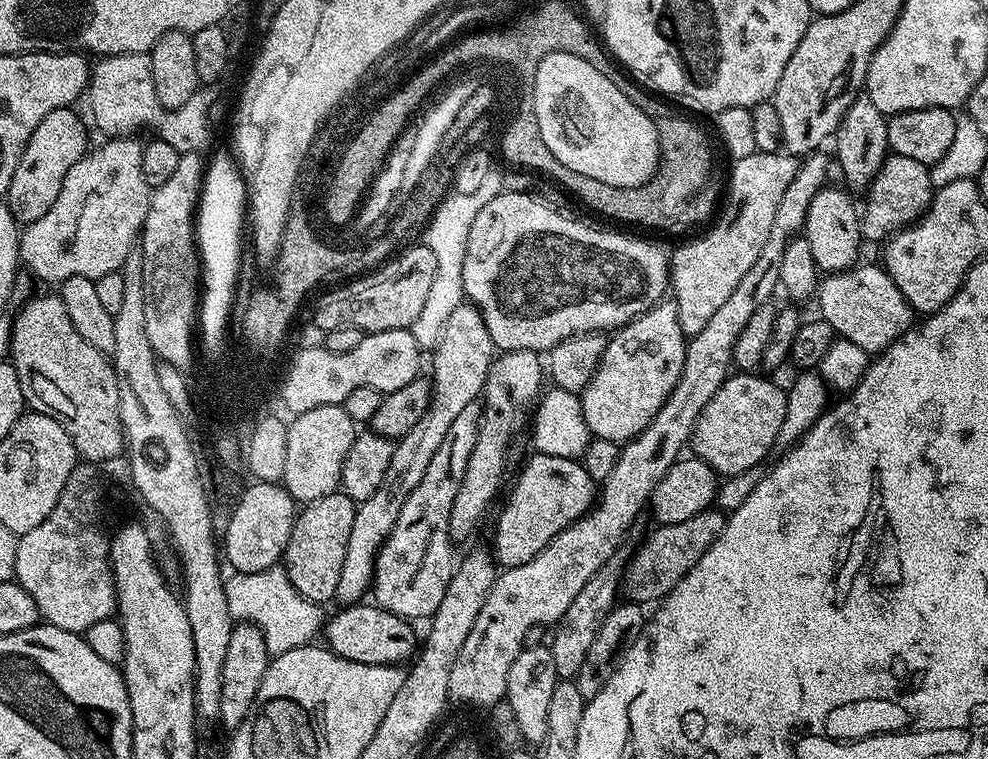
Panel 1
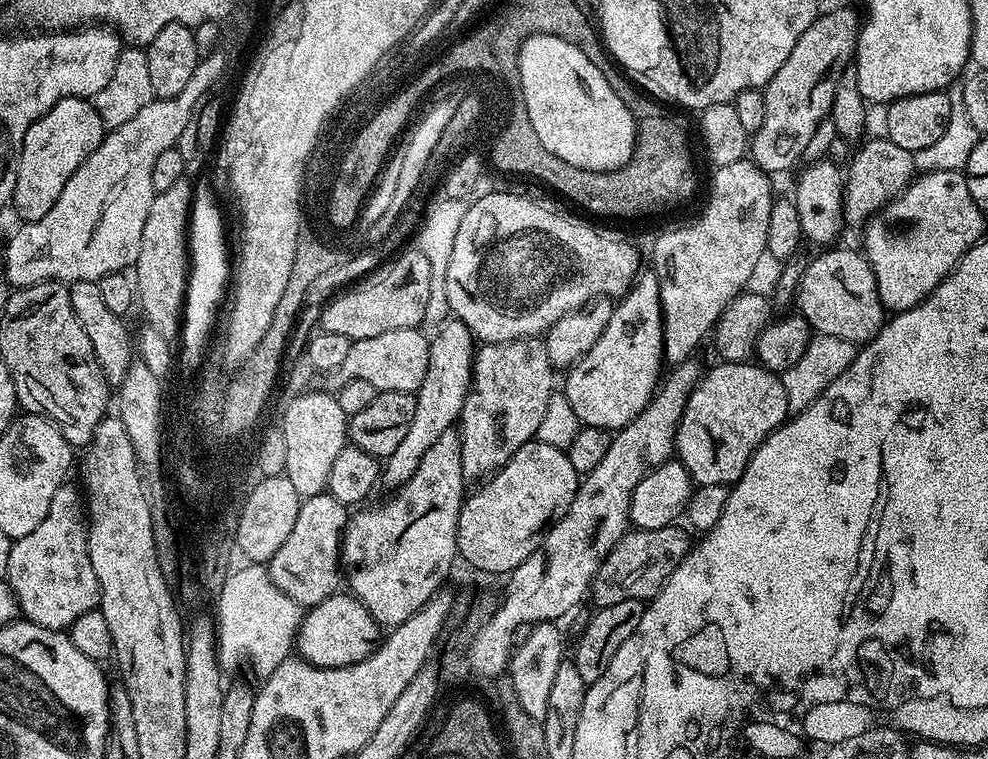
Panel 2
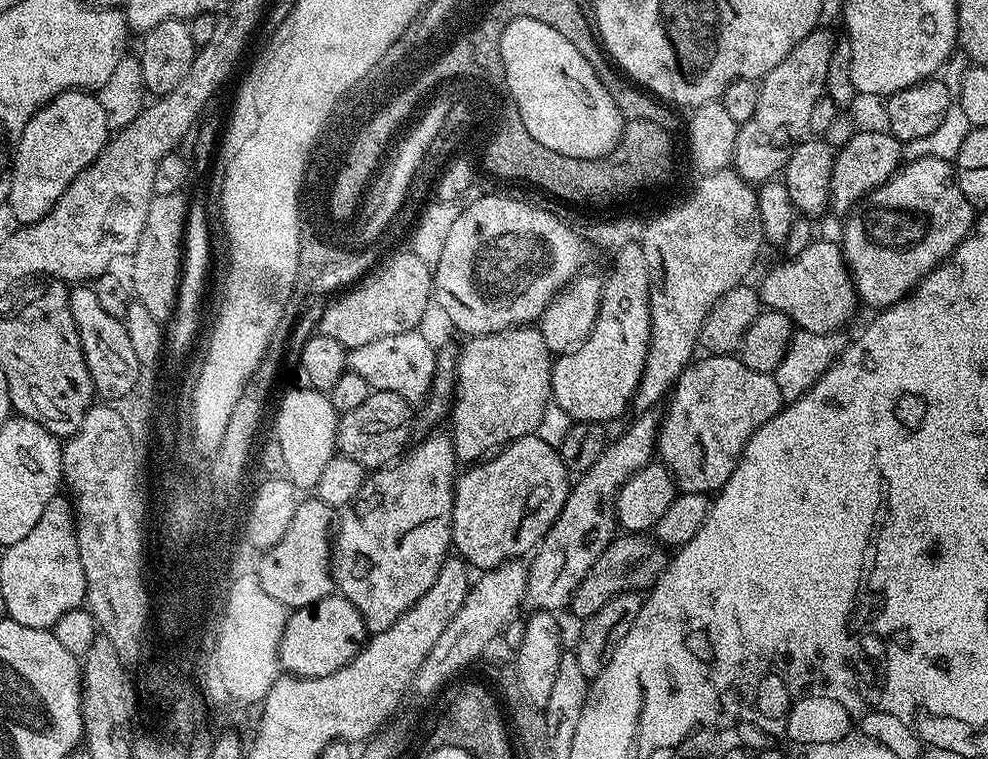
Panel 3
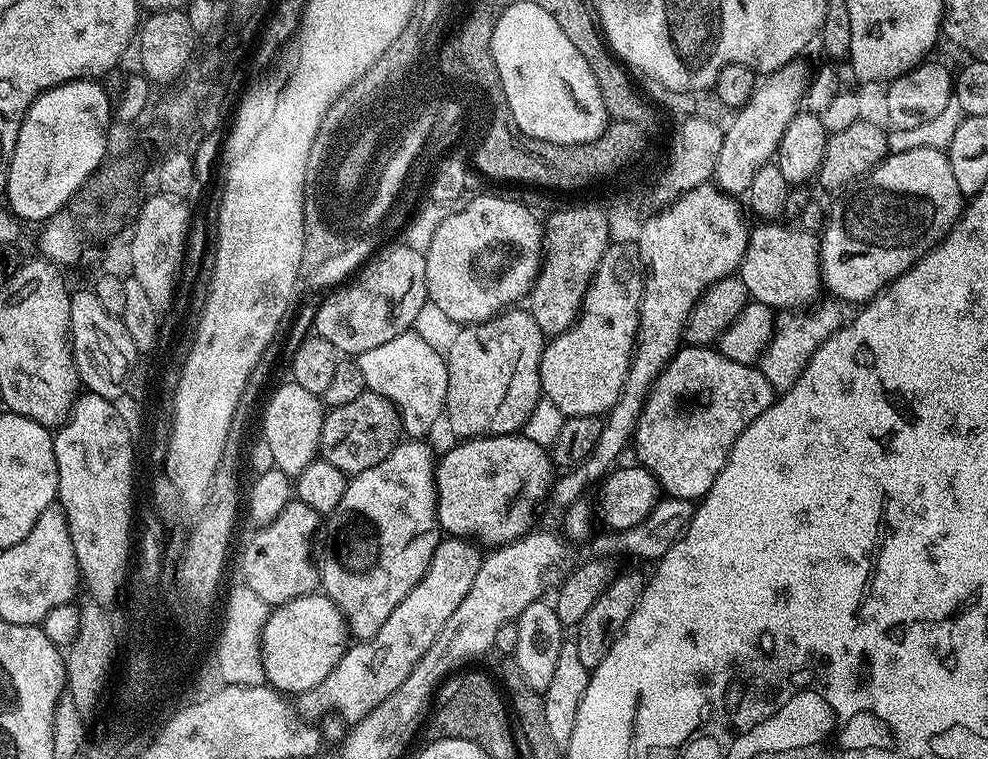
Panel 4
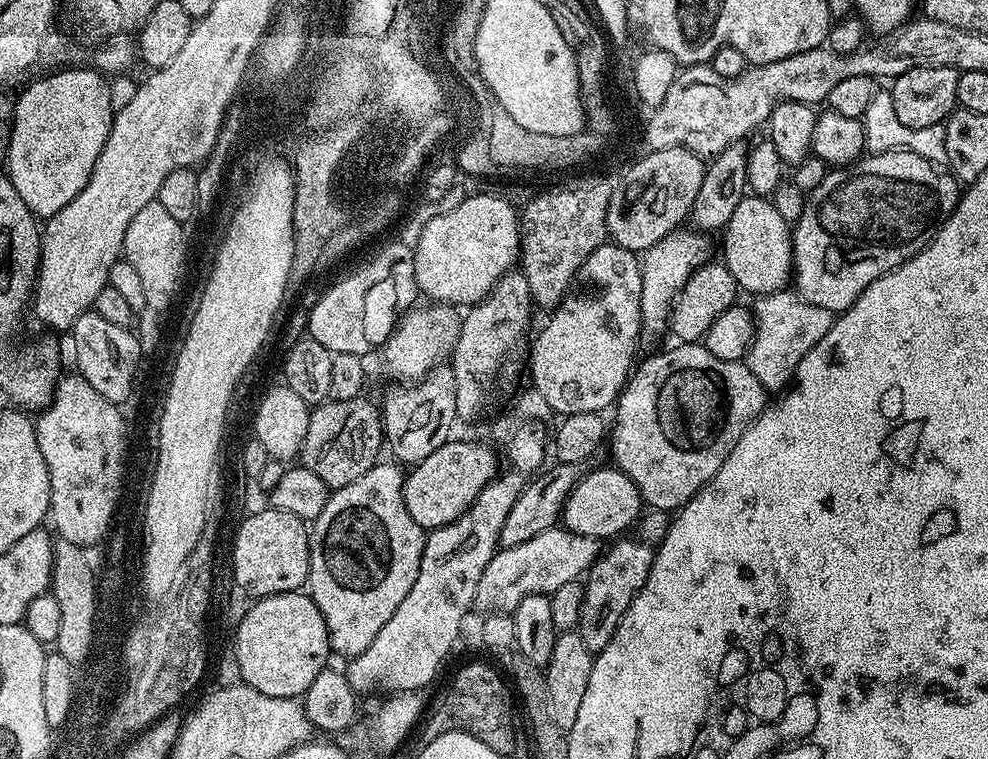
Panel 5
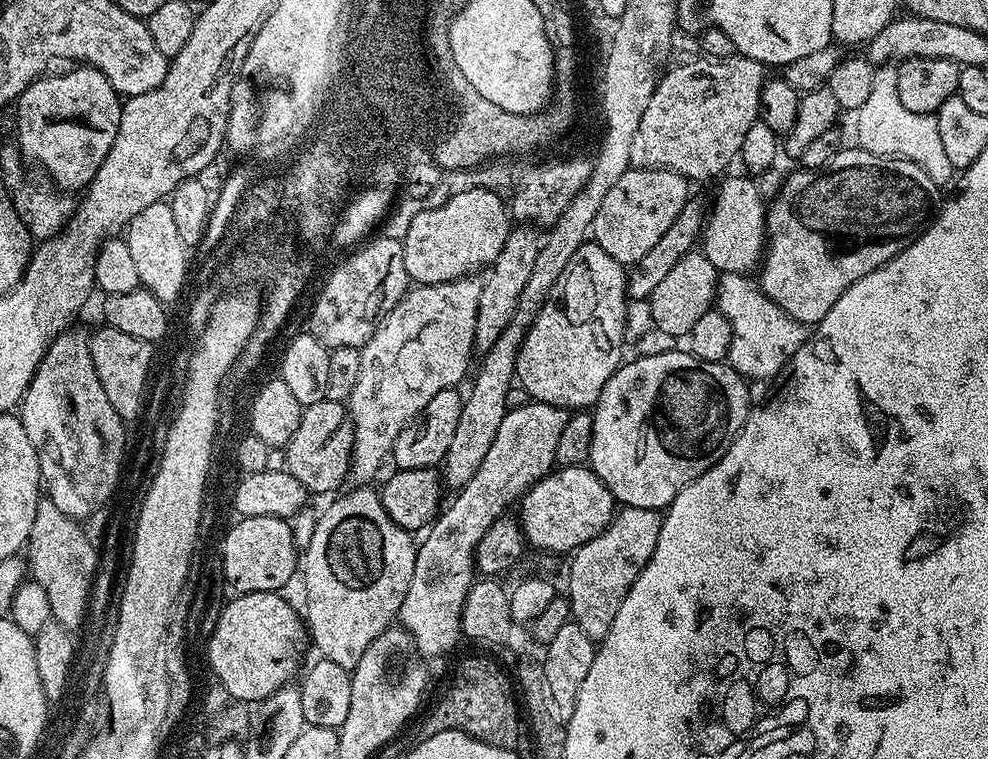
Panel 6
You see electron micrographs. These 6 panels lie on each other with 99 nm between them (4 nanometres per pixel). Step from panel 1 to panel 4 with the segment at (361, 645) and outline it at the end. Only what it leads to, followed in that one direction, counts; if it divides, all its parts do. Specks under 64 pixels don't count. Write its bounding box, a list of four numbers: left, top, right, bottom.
[260,594,350,694]

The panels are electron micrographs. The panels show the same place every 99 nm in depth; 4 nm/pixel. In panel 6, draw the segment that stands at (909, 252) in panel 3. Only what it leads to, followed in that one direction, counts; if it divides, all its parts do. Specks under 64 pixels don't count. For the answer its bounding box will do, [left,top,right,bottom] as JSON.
[758,147,938,326]

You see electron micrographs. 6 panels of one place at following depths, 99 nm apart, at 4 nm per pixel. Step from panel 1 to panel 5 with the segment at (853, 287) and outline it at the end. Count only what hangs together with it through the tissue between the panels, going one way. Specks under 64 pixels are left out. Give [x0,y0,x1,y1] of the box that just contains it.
[722,194,793,297]

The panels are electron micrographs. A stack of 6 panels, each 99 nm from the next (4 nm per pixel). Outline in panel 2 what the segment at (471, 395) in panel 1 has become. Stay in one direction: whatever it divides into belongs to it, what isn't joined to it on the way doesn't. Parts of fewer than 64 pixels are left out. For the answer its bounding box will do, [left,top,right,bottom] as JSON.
[382,318,478,490]

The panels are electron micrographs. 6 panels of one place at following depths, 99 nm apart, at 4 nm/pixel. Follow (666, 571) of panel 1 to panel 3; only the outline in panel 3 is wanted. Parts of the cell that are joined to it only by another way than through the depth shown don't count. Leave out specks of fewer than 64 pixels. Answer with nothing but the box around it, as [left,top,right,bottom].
[570,534,670,621]

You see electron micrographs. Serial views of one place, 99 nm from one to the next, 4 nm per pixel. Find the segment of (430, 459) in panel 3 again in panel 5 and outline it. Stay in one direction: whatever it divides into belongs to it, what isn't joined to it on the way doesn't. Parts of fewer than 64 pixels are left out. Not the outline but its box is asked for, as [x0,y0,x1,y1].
[306,462,426,658]

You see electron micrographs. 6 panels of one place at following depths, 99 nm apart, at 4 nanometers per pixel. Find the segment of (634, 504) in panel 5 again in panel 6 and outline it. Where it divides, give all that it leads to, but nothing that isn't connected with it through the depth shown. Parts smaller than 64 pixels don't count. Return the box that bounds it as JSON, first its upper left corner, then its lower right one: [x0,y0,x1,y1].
[518,466,618,554]

